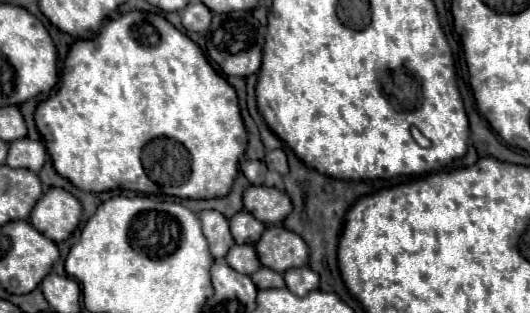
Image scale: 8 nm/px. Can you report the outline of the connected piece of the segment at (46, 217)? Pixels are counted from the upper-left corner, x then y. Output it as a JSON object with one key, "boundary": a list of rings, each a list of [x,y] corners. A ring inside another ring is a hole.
{"boundary":[[[49,188],[31,212],[33,228],[49,240],[61,242],[71,236],[81,220],[81,202],[63,188]]]}

